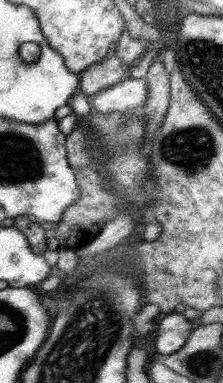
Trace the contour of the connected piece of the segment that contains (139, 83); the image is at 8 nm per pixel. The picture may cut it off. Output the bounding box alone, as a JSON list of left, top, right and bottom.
[89,78,148,114]

